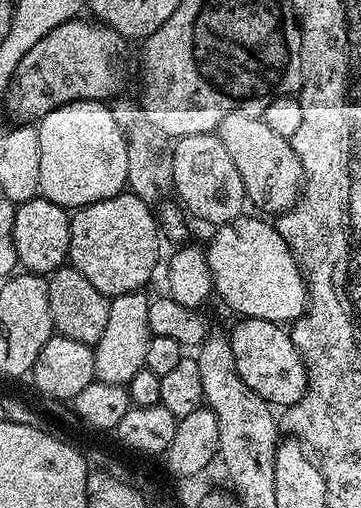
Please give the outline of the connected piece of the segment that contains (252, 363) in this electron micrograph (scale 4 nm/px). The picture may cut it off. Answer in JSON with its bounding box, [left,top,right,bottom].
[230,318,308,408]

